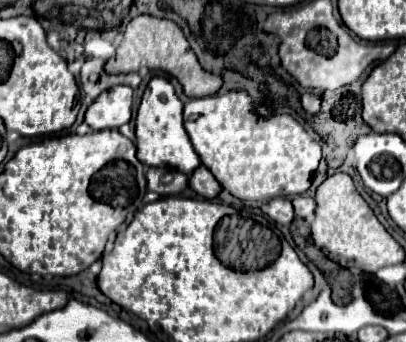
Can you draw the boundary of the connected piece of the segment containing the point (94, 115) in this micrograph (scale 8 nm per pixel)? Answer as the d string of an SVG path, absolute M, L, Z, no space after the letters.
M112 86L86 110L84 122L93 132L118 130L132 118L132 88Z

